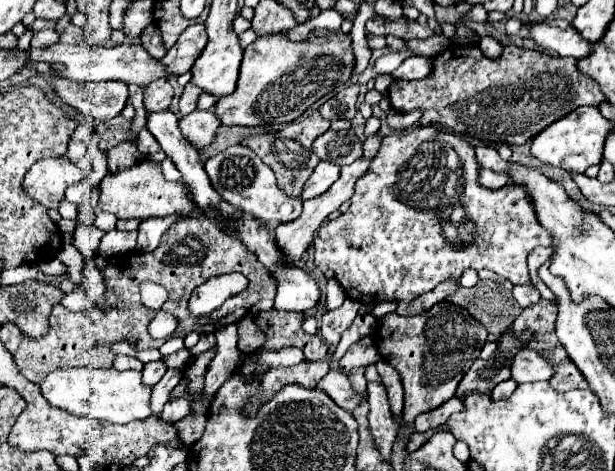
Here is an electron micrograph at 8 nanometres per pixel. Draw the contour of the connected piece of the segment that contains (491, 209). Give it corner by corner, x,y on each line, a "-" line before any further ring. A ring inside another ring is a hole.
411,126
405,130
397,130
391,132
389,136
383,138
383,144
377,152
377,156
373,158
371,164
371,172
367,172
367,176
363,176
363,180
359,180
357,188
355,188
355,196
351,198
351,208
341,214
339,218
331,220
329,224
319,228
317,238
313,240
313,248
315,248
315,266
325,272
325,270
333,270
335,272
335,280
345,288
347,296
351,296
351,300
357,300
361,304
379,304
379,302
387,302
387,300
395,300
395,302
407,302
407,300
415,300
417,296
433,290
437,284
445,282
445,280
455,280
459,282
463,272
467,268
487,268
507,280
511,280
513,284
527,284
529,282
529,270
527,270
527,256
535,246
553,246
553,236
551,232
547,232
535,214
535,208
531,204
531,198
527,196
527,192
521,186
515,184
507,184
499,190
489,190
485,186
479,184
479,164
475,158
475,148
471,146
471,142
455,132
447,132
439,126

